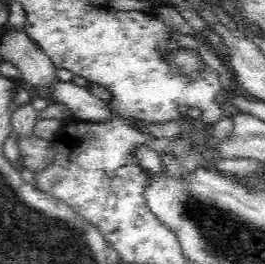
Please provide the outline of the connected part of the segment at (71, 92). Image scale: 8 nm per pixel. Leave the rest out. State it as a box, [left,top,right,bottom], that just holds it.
[49,79,114,122]

